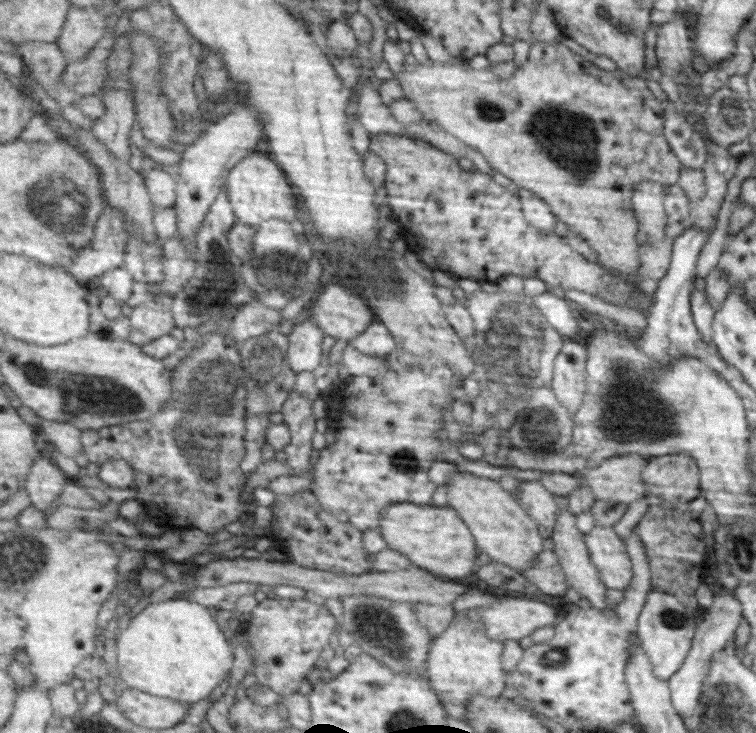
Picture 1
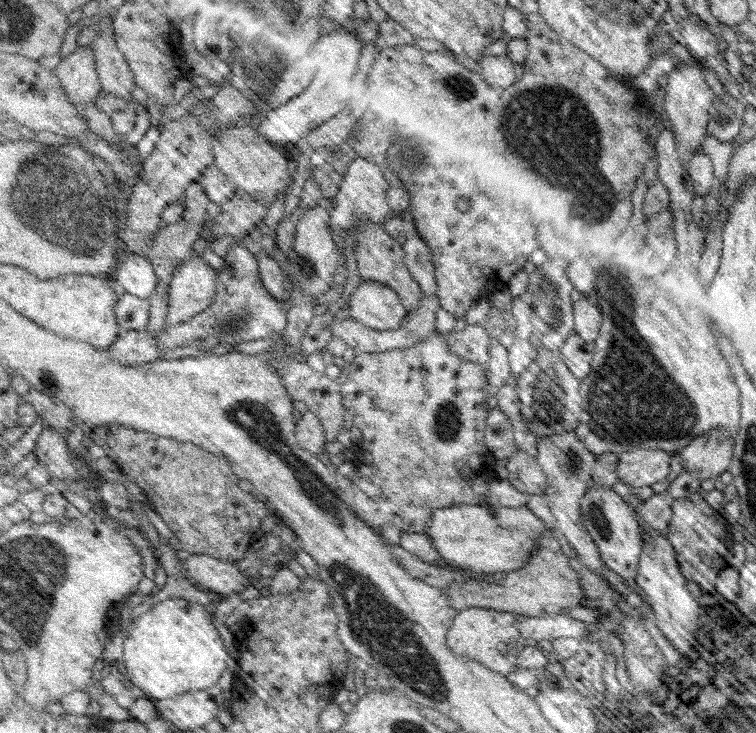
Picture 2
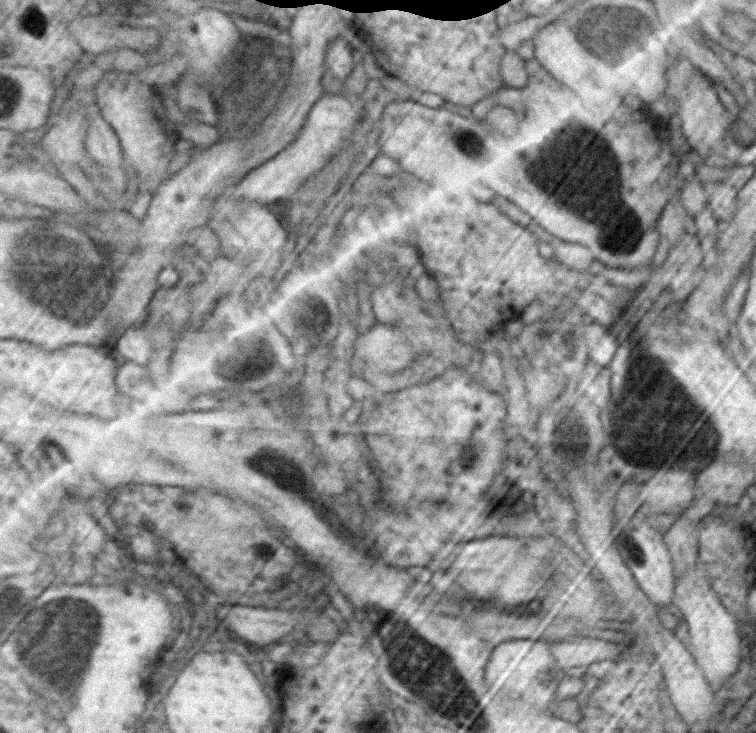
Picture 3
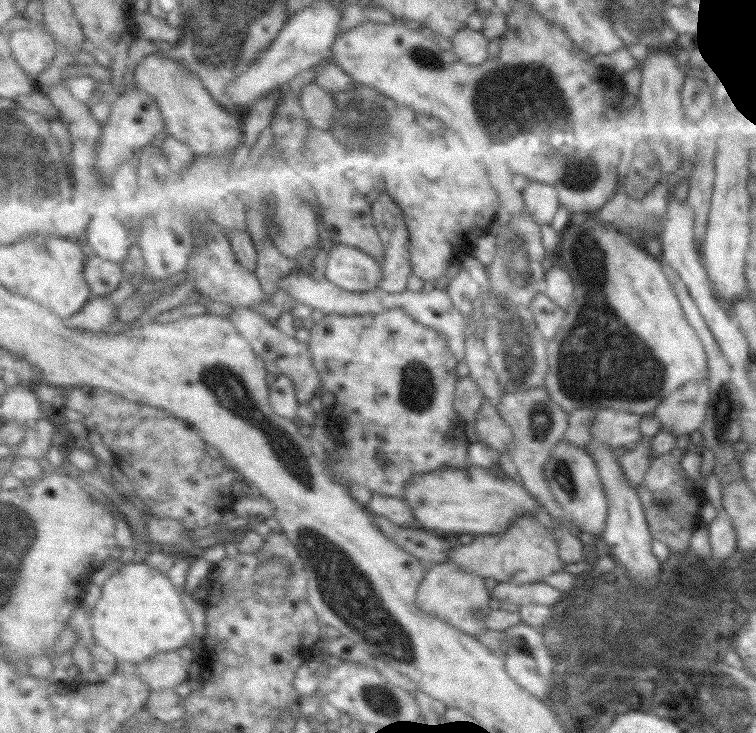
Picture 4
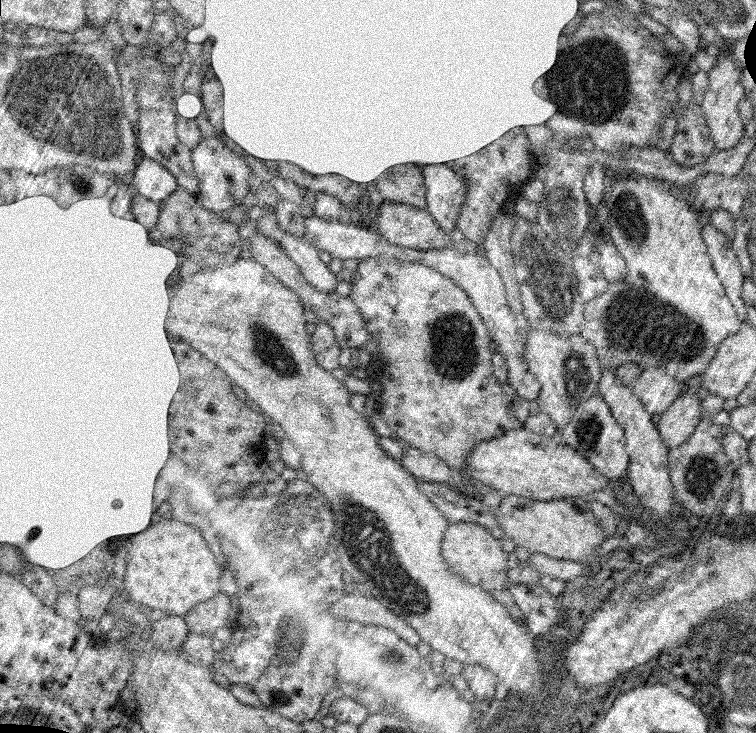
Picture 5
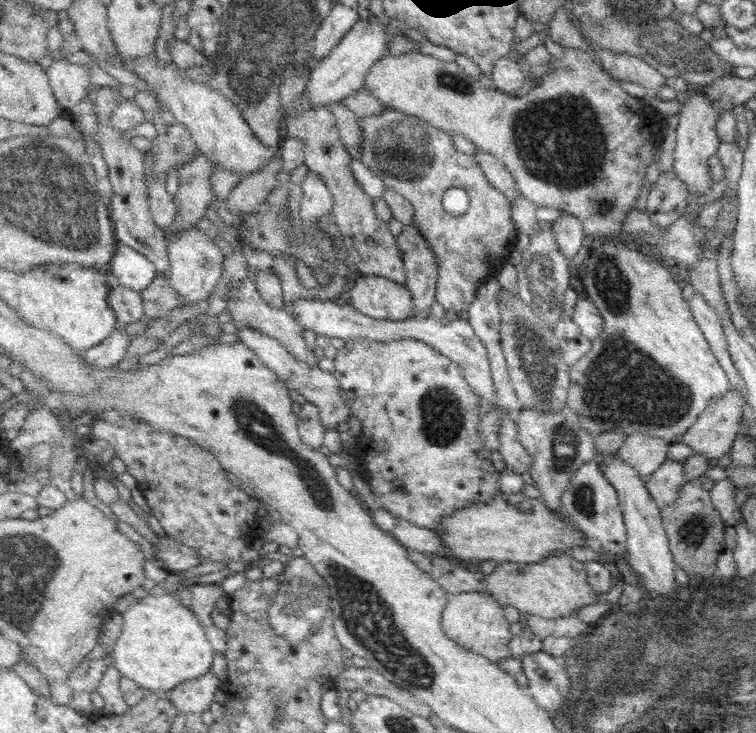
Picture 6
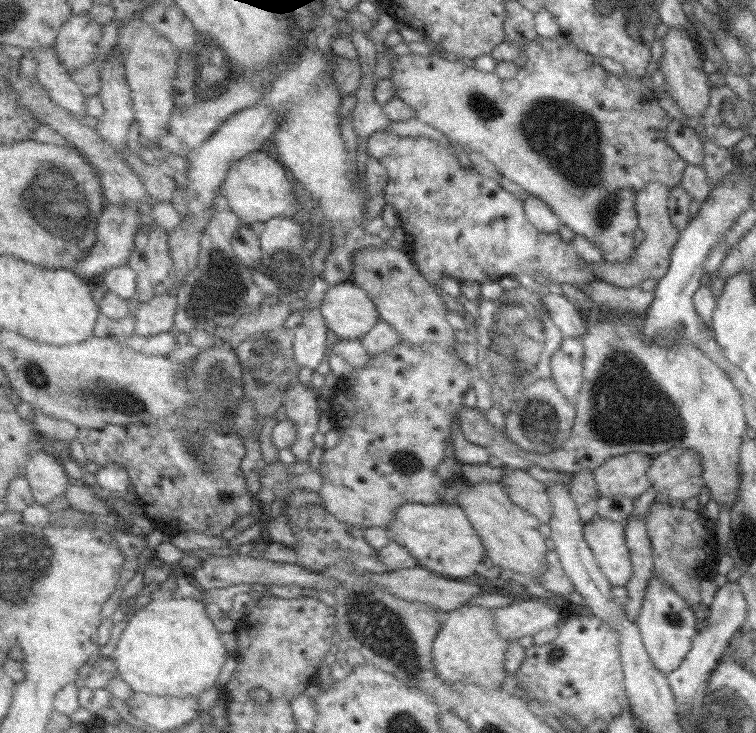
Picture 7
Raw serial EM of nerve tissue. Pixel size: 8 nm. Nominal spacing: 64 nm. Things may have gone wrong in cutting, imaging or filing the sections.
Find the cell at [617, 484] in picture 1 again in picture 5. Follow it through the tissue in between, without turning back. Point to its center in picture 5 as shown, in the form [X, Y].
[657, 392]

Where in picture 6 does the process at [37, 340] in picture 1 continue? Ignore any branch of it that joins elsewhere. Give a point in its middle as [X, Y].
[73, 300]

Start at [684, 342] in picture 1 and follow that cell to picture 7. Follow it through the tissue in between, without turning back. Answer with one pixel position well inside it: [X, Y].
[673, 310]

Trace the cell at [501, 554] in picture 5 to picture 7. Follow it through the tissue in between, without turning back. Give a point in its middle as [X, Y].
[469, 649]

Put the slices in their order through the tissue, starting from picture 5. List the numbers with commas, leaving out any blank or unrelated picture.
5, 6, 4, 2, 3, 7, 1

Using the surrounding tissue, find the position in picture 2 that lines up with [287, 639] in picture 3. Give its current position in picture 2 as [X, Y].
[251, 593]

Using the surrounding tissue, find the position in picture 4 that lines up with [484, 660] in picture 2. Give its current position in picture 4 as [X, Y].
[452, 625]

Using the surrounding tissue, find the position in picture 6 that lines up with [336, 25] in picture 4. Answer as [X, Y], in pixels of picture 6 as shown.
[373, 54]

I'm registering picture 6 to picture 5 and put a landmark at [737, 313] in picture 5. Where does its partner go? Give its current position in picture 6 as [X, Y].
[723, 365]

